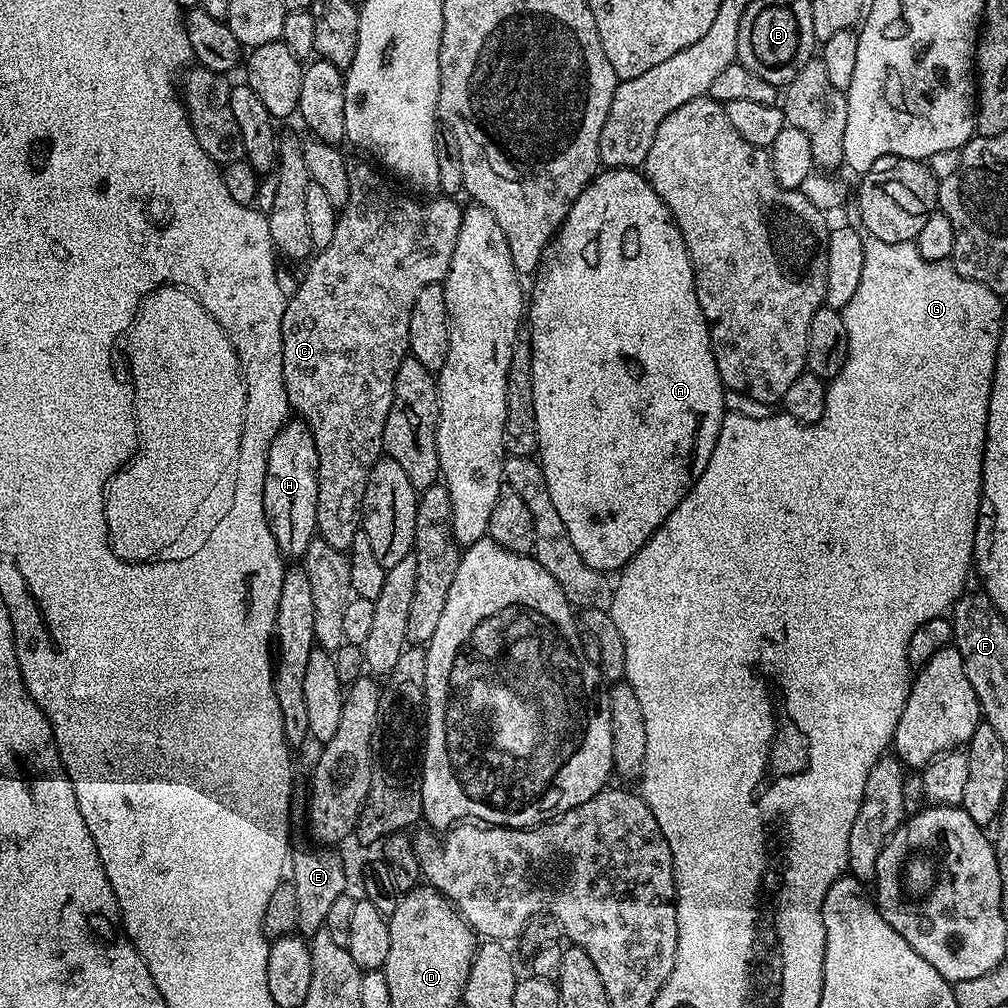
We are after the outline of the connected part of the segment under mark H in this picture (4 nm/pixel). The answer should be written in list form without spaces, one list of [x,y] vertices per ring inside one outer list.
[[[289,419],[278,430],[278,438],[270,444],[266,482],[264,483],[264,509],[274,542],[285,558],[303,558],[310,542],[317,539],[316,515],[318,514],[318,450],[314,446],[312,431],[305,420]]]

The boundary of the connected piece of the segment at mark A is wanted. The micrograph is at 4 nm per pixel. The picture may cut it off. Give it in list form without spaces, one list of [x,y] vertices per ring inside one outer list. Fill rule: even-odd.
[[[609,168],[593,176],[592,181],[582,190],[582,194],[578,195],[574,206],[570,207],[570,214],[565,218],[564,224],[557,228],[555,237],[549,241],[534,280],[536,280],[536,285],[530,288],[530,299],[526,304],[526,323],[532,332],[532,393],[534,394],[534,422],[536,423],[538,459],[546,474],[546,486],[550,490],[550,498],[554,502],[554,507],[558,509],[562,523],[566,525],[566,534],[570,534],[570,542],[574,542],[574,550],[578,550],[578,554],[582,554],[582,562],[586,562],[586,566],[605,574],[612,574],[628,564],[630,558],[634,558],[634,554],[638,554],[642,550],[642,546],[648,544],[648,539],[655,536],[656,531],[664,526],[664,521],[671,517],[678,502],[682,498],[686,498],[686,494],[694,486],[694,482],[698,482],[702,470],[706,470],[706,462],[710,462],[710,453],[714,450],[714,442],[718,442],[718,430],[726,415],[724,407],[726,389],[724,383],[720,381],[718,366],[714,362],[708,323],[702,314],[702,306],[698,306],[696,271],[692,269],[692,259],[688,253],[684,235],[681,234],[680,227],[672,216],[672,211],[668,209],[666,202],[662,202],[662,198],[658,198],[658,194],[654,194],[654,190],[648,179],[644,177],[643,171],[634,168]]]

